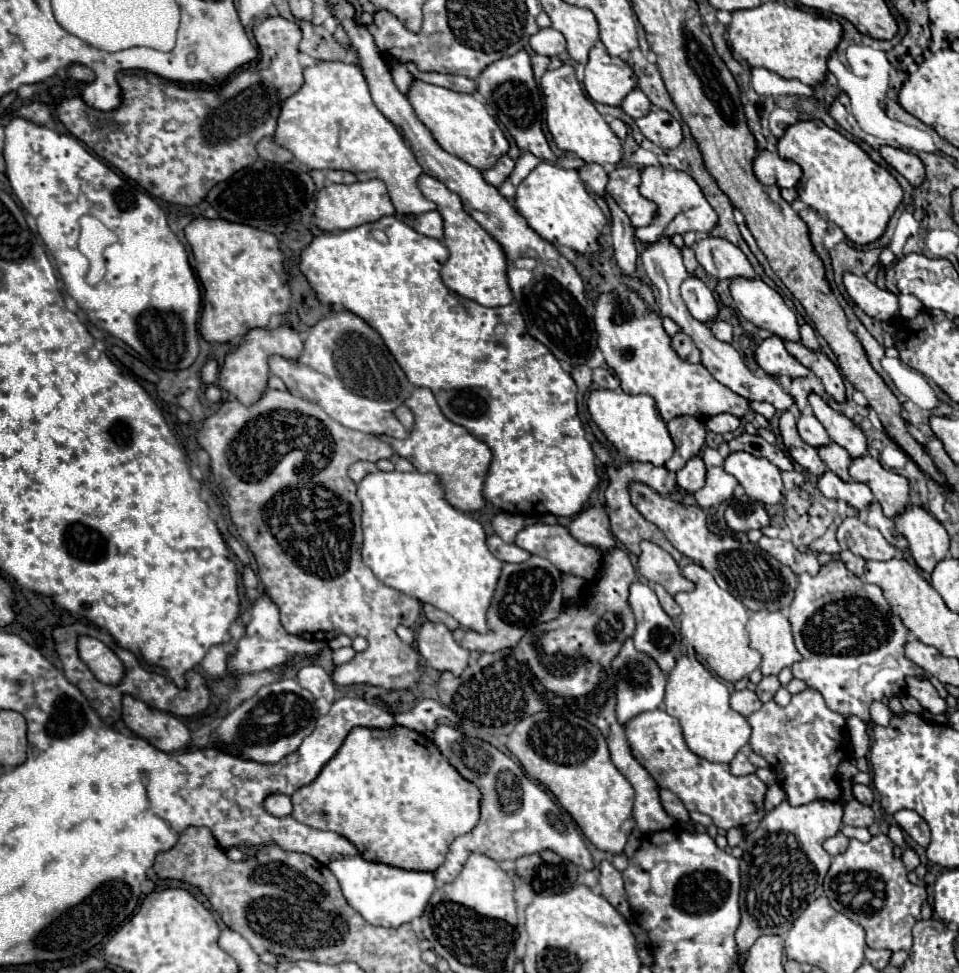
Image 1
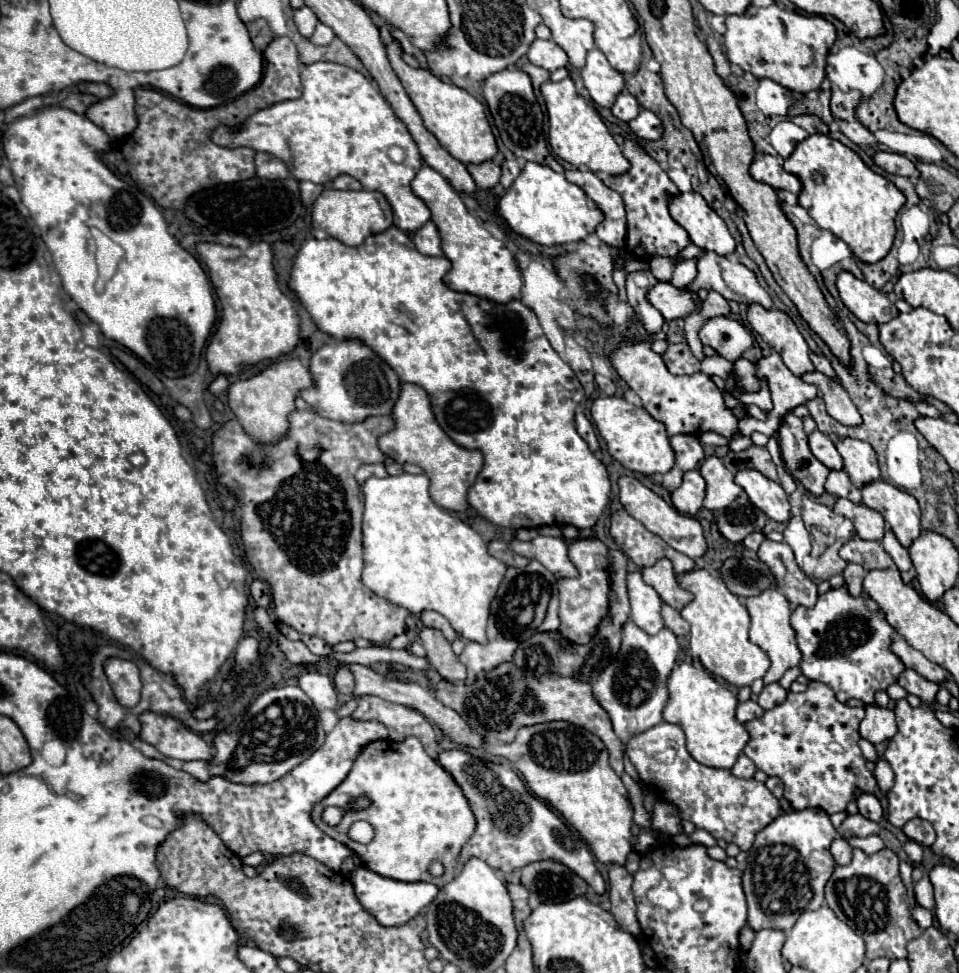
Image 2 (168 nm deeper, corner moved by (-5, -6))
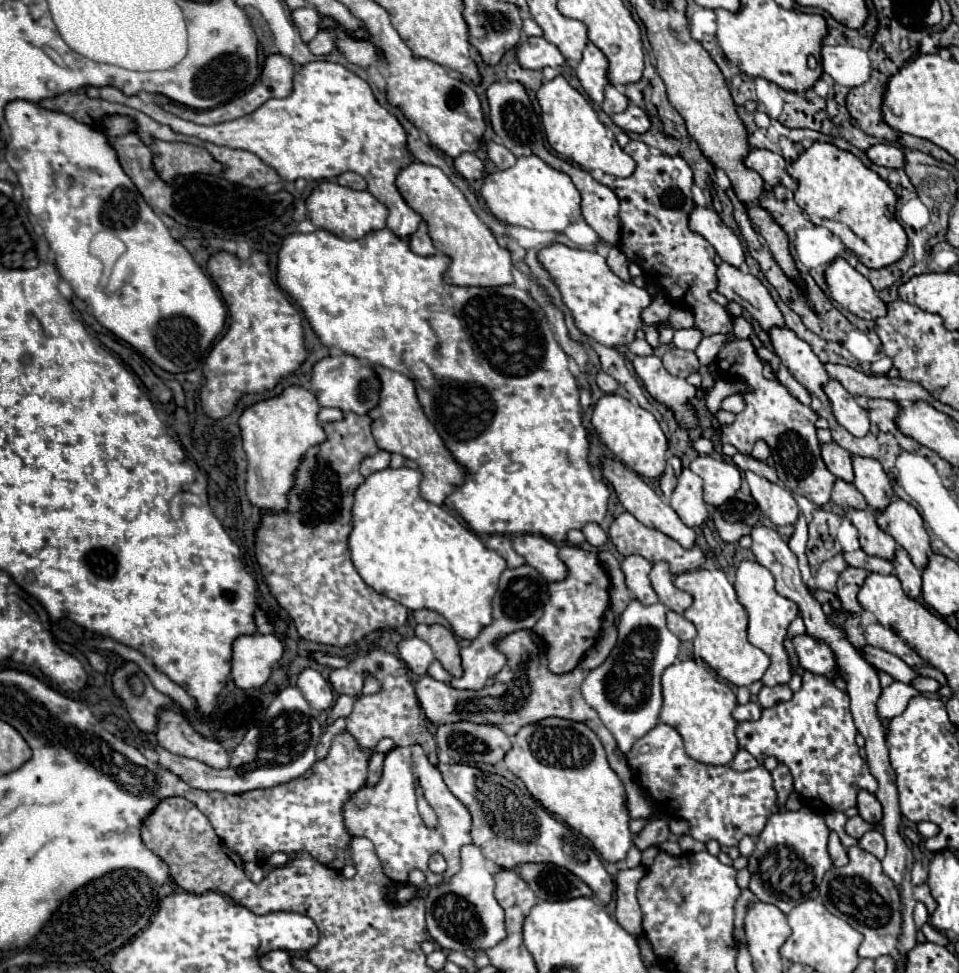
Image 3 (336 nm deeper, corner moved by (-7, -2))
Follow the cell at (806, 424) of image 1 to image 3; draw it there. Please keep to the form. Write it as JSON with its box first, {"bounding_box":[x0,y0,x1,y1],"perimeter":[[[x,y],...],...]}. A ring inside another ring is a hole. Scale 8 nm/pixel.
{"bounding_box":[822,442,854,482],"perimeter":[[[836,442],[832,444],[822,444],[822,458],[828,466],[828,470],[844,480],[844,482],[852,482],[854,480],[854,472],[852,472],[852,454],[844,448],[840,448]]]}

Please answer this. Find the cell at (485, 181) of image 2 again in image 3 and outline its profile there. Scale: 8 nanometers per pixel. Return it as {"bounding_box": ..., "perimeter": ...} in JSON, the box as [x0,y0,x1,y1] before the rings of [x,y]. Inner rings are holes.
{"bounding_box":[454,152,484,180],"perimeter":[[[464,152],[462,156],[454,158],[454,168],[460,176],[464,176],[466,180],[478,180],[482,178],[484,174],[484,164],[478,156],[470,154],[470,152]]]}

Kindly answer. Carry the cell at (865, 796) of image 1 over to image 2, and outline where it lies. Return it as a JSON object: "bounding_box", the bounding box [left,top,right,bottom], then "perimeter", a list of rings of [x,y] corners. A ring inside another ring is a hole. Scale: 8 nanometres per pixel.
{"bounding_box":[856,792,882,822],"perimeter":[[[864,792],[864,794],[858,796],[856,802],[858,802],[858,810],[860,810],[860,814],[866,816],[868,820],[878,822],[878,820],[882,818],[882,804],[880,804],[880,800],[878,800],[874,794]]]}

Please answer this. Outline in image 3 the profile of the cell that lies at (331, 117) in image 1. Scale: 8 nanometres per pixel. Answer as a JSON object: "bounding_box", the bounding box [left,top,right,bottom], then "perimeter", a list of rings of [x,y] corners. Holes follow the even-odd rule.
{"bounding_box":[86,60,422,236],"perimeter":[[[326,60],[308,62],[294,74],[294,88],[290,96],[280,100],[272,98],[252,114],[214,126],[182,120],[154,102],[144,102],[138,96],[126,96],[112,86],[86,88],[86,94],[90,98],[102,98],[140,110],[152,120],[170,126],[174,132],[196,136],[218,146],[248,150],[266,166],[274,168],[286,182],[294,182],[298,178],[332,180],[348,170],[356,172],[368,182],[368,192],[386,204],[386,226],[396,236],[412,236],[422,222],[422,218],[404,202],[394,184],[398,172],[414,160],[406,148],[404,128],[384,106],[376,102],[370,86],[342,64]]]}

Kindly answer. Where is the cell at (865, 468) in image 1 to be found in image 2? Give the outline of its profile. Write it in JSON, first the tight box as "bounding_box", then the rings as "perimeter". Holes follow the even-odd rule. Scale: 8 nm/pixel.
{"bounding_box":[862,478,920,548],"perimeter":[[[880,478],[872,480],[872,484],[864,484],[862,502],[884,516],[886,524],[904,548],[920,536],[920,508],[910,492],[904,492]]]}

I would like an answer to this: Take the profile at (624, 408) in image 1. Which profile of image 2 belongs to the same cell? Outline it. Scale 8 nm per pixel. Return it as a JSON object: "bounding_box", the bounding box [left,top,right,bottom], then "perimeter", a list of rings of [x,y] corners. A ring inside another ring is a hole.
{"bounding_box":[592,396,674,474],"perimeter":[[[600,396],[592,404],[592,422],[606,440],[608,452],[628,470],[640,474],[666,474],[674,464],[674,452],[664,424],[652,418],[644,408],[634,408],[624,398]]]}

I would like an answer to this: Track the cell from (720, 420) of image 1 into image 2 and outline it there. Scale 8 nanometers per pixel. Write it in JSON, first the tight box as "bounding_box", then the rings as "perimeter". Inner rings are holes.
{"bounding_box":[738,352,818,436],"perimeter":[[[772,352],[770,356],[762,356],[756,362],[756,378],[768,382],[774,410],[768,414],[768,418],[764,422],[738,424],[738,434],[744,434],[744,436],[750,436],[754,432],[762,432],[766,436],[776,434],[778,426],[788,410],[818,396],[818,388],[812,384],[806,384],[800,376],[792,374],[786,368],[786,364],[782,362],[778,352]]]}

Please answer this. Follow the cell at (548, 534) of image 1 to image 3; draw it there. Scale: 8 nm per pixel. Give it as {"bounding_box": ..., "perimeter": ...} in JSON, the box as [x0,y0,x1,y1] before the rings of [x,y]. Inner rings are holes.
{"bounding_box":[512,534,568,582],"perimeter":[[[522,534],[512,540],[514,550],[524,556],[526,564],[546,576],[546,582],[560,582],[566,578],[568,570],[564,562],[558,558],[558,546],[538,534]]]}

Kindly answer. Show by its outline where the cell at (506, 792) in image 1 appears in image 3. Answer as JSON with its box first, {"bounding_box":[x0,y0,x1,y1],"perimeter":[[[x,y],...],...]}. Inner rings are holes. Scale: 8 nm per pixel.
{"bounding_box":[438,764,614,904],"perimeter":[[[438,764],[438,770],[448,790],[472,814],[472,842],[488,860],[508,870],[524,862],[550,862],[574,872],[580,880],[584,880],[602,904],[608,904],[612,900],[614,880],[602,866],[592,844],[582,834],[546,812],[540,802],[520,792],[516,784],[502,776],[482,772],[466,764]]]}

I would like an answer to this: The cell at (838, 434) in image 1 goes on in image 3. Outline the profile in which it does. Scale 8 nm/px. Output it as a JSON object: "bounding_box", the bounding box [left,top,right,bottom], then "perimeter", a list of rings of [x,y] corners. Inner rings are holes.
{"bounding_box":[854,456,894,514],"perimeter":[[[854,456],[854,474],[854,486],[862,492],[868,506],[874,510],[874,514],[882,512],[892,502],[894,490],[880,462],[874,458]]]}

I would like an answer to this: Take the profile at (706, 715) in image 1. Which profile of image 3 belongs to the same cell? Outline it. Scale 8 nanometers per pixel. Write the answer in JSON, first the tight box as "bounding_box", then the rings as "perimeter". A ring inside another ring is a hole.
{"bounding_box":[660,660,738,764],"perimeter":[[[678,660],[662,674],[662,696],[664,704],[660,710],[660,722],[678,730],[686,754],[702,764],[730,764],[738,752],[738,740],[734,736],[736,720],[732,718],[732,710],[738,702],[732,688],[720,682],[716,672],[708,666],[698,666],[694,660]]]}

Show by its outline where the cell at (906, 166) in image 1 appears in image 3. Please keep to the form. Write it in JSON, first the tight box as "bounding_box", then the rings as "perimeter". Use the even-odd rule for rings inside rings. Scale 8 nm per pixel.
{"bounding_box":[866,144,904,168],"perimeter":[[[876,144],[876,146],[870,146],[866,150],[866,156],[878,164],[878,166],[886,166],[886,168],[902,168],[904,166],[904,154],[900,148],[892,146],[892,144]]]}

